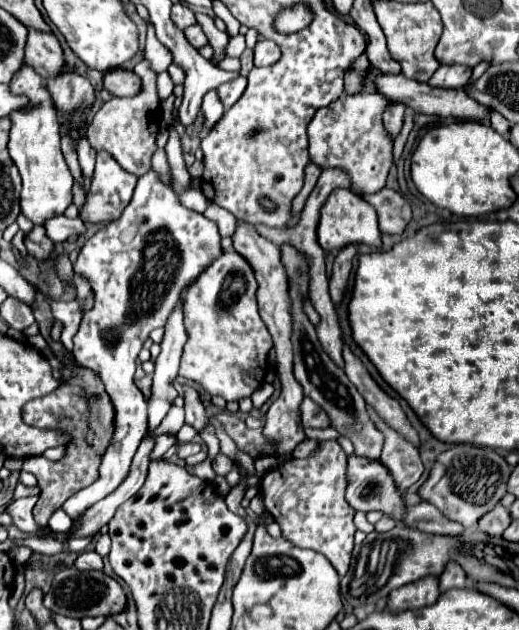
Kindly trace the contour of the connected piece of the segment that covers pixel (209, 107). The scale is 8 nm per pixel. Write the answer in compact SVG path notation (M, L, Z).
M211 90L211 92L203 98L201 112L203 112L203 116L205 116L205 122L203 122L203 130L205 130L205 132L209 132L211 126L215 126L215 122L219 122L219 118L223 118L223 104L219 102L215 90Z

